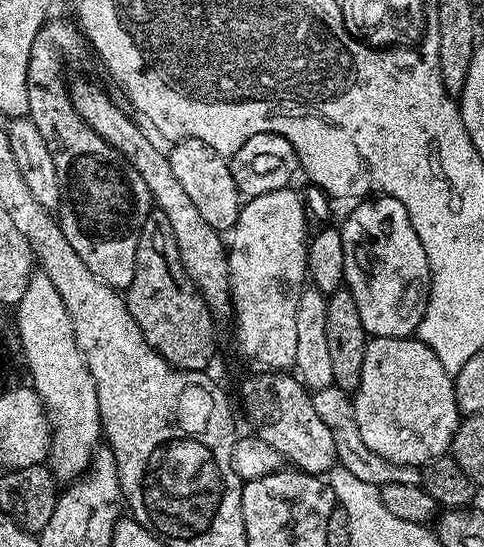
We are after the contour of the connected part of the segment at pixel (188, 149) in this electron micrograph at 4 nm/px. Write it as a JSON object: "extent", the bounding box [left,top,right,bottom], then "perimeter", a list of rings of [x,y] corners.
{"extent":[168,139,242,232],"perimeter":[[[182,139],[173,147],[176,148],[168,155],[170,169],[174,169],[174,177],[178,177],[179,184],[182,185],[182,189],[186,189],[190,201],[194,201],[198,213],[202,213],[202,218],[215,231],[231,232],[232,227],[238,221],[242,196],[240,190],[234,185],[229,160],[214,149],[210,149],[210,145],[197,139]]]}

